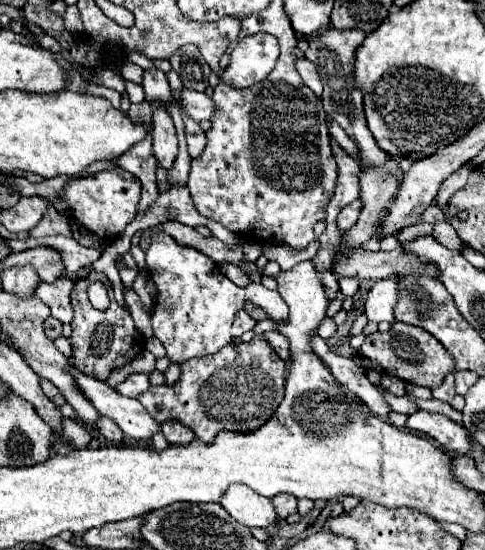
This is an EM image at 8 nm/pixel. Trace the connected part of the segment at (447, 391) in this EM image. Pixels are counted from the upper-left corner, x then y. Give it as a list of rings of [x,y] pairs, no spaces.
[[[454,374],[446,376],[446,380],[442,382],[442,386],[438,386],[438,388],[432,390],[432,398],[442,400],[442,402],[452,402],[454,396],[456,396],[456,390],[454,390]]]

